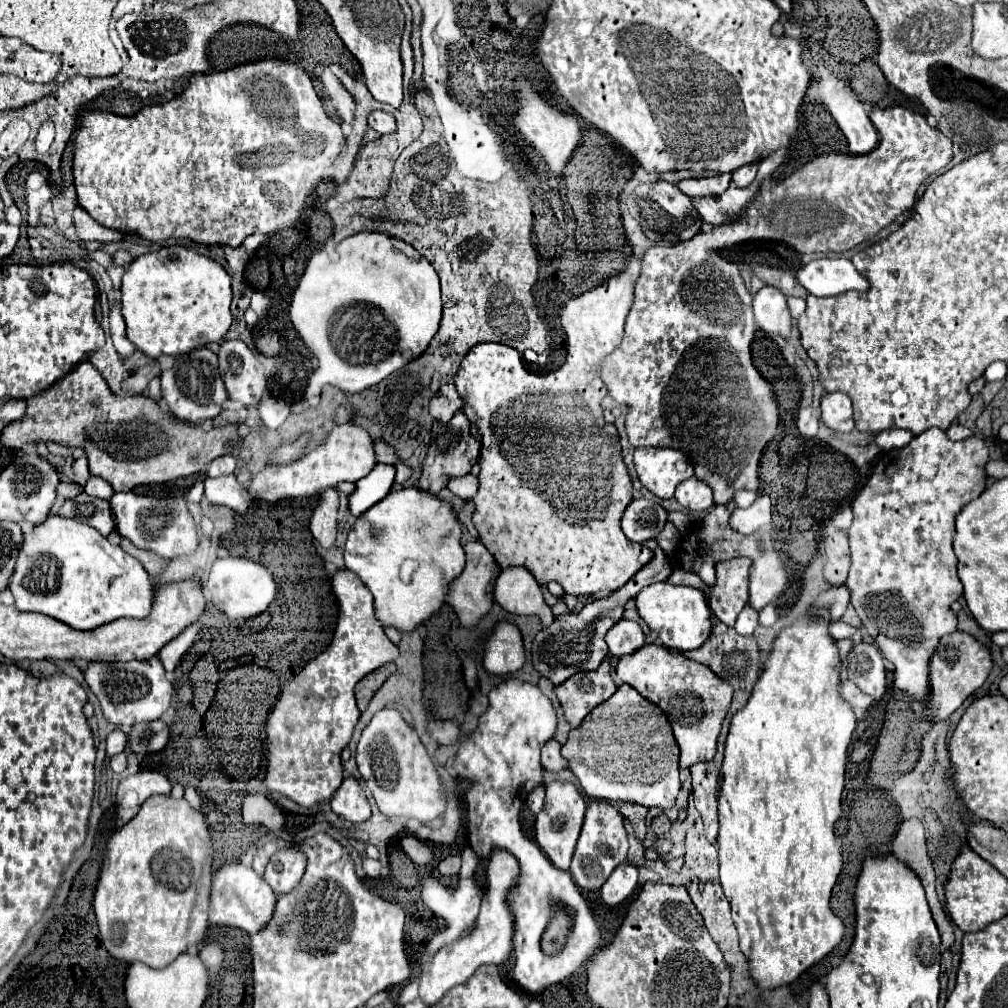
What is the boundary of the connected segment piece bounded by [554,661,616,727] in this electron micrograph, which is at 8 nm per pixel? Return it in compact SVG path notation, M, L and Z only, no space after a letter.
M604 661L596 671L576 673L568 681L556 685L554 691L568 723L578 727L596 705L610 699L616 691L616 685L610 677L610 663Z

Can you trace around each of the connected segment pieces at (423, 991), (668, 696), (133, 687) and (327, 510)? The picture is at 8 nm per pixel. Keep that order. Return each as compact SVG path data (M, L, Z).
M496 849L488 859L488 891L482 899L482 909L476 921L476 929L470 935L464 935L462 939L442 947L426 965L422 965L418 997L428 1007L438 1003L444 997L444 993L450 991L452 987L466 983L478 967L500 965L508 959L508 955L512 953L512 937L514 937L514 917L508 907L508 897L516 887L518 877L520 877L518 859L514 859L512 853L508 851Z
M644 645L636 653L622 657L616 665L616 675L666 713L680 747L680 767L692 767L716 755L722 721L732 703L730 683L710 673L704 665L698 665L698 661L690 661L680 653L670 655L660 645Z
M154 655L148 661L124 661L124 663L88 663L84 669L84 681L88 689L98 697L106 721L114 725L136 725L142 721L160 719L168 709L174 687L166 679L162 661Z
M326 489L310 521L310 531L314 539L326 549L332 547L336 541L336 511L338 511L338 493L334 489Z

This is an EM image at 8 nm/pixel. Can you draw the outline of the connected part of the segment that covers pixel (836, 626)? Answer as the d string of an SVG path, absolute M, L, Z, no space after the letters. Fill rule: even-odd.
M836 621L836 623L830 623L830 627L828 627L828 635L832 637L832 639L846 639L846 637L850 637L852 633L856 631L856 627L852 627L852 625L846 625L844 621Z

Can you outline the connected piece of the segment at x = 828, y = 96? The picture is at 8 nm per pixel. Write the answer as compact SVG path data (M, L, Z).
M820 71L820 73L810 73L810 75L812 75L812 81L810 81L808 89L806 89L804 101L812 103L812 105L826 107L826 111L834 117L834 121L842 129L844 137L848 139L850 153L854 153L854 155L870 153L870 149L874 149L878 145L878 133L876 133L874 125L866 121L866 117L868 117L866 103L862 103L858 99L858 95L850 89L850 85L844 79L840 79L838 75L834 75L832 71Z

